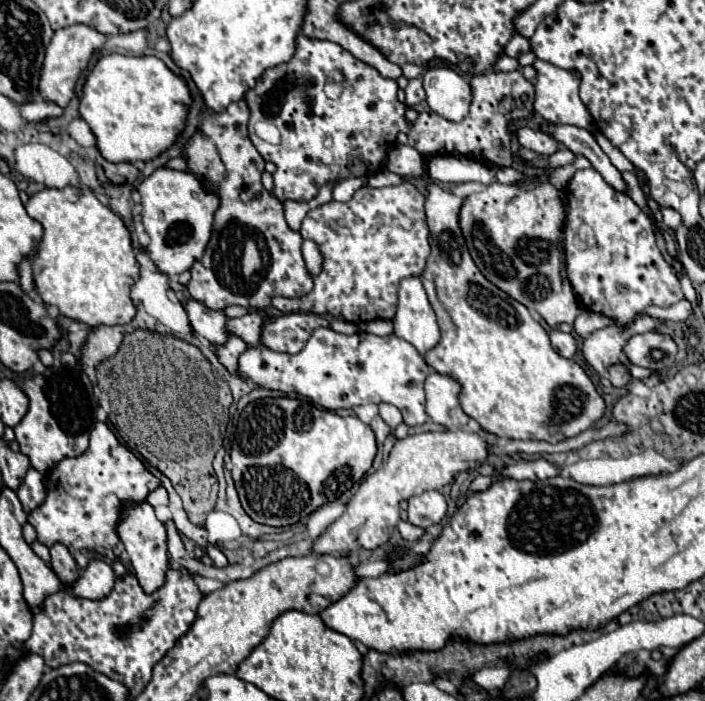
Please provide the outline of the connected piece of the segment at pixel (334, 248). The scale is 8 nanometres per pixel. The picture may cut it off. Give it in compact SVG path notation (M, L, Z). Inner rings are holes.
M402 180L396 186L370 188L362 186L348 202L330 200L322 206L310 210L302 222L300 234L314 240L324 256L324 268L314 278L314 288L300 298L274 298L272 306L284 314L290 312L310 312L324 318L338 318L364 324L370 320L392 320L396 312L396 290L398 282L412 274L422 274L426 260L430 256L430 230L424 214L426 196L410 182Z

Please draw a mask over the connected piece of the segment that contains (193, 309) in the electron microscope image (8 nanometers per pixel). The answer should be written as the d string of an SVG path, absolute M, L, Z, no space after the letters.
M192 298L184 302L184 310L186 310L190 326L194 328L196 334L210 340L212 344L222 344L228 340L226 316L222 310L210 310Z

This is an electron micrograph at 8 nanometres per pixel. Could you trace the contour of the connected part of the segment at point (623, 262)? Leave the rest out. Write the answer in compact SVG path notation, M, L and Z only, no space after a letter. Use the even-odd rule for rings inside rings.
M578 170L568 186L564 188L564 196L568 202L566 220L564 220L564 252L566 252L566 272L572 284L574 294L580 304L596 314L602 314L616 322L618 328L628 328L634 322L634 316L642 312L646 306L672 306L684 298L676 272L670 264L666 264L662 252L656 246L656 236L652 232L650 218L646 212L624 192L614 190L606 180L594 170ZM618 284L626 284L628 292L620 294L616 290Z

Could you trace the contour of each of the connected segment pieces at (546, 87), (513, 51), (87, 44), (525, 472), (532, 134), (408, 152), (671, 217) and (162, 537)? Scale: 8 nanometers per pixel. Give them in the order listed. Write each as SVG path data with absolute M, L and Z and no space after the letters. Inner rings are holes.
M538 60L532 64L536 68L536 80L534 80L534 88L536 88L536 96L534 96L534 112L540 114L544 120L554 122L554 124L570 124L570 126L578 126L584 130L594 130L594 118L590 116L588 108L584 106L584 102L580 100L578 88L580 88L580 74L576 70L562 70L550 62Z
M514 34L512 40L504 46L504 54L506 54L506 56L518 58L520 54L526 54L526 52L530 52L530 42L528 42L528 38L518 36L518 34Z
M74 24L70 28L62 28L62 30L54 32L54 38L46 48L46 58L40 68L38 96L46 102L54 102L64 108L74 94L74 84L78 80L78 74L86 68L92 52L96 48L100 48L104 40L106 40L104 34L94 32L94 28L86 28L84 24Z
M518 460L516 464L502 468L500 472L514 480L546 480L546 478L554 478L558 474L558 468L546 460L536 460L536 462Z
M522 126L522 128L512 130L512 138L514 138L520 146L524 146L524 148L528 148L528 150L534 150L534 152L538 152L538 154L554 154L554 152L560 150L560 146L558 146L556 140L552 140L548 134L536 132L536 130L528 128L528 126Z
M396 146L396 148L392 148L392 152L388 152L386 168L390 172L402 174L402 176L424 176L422 162L424 162L424 158L416 148Z
M662 208L662 214L664 214L664 224L672 230L676 230L680 224L682 224L682 216L678 212L674 212L672 208Z
M124 502L120 510L120 518L116 524L116 532L130 556L134 574L144 592L154 592L162 586L166 568L168 568L168 550L166 550L166 528L156 518L152 506L148 502Z

